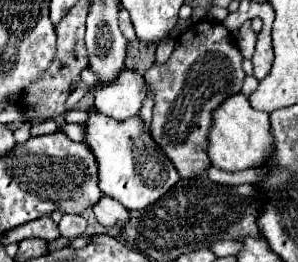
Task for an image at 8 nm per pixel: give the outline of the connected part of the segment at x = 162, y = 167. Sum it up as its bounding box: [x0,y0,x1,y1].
[85,110,179,210]

